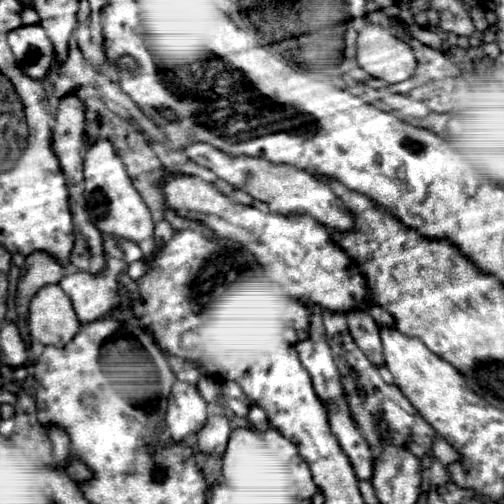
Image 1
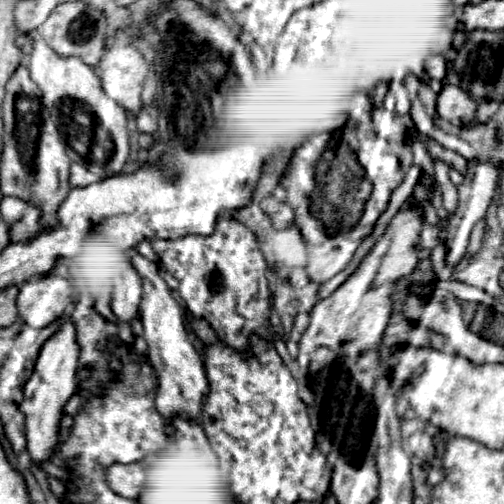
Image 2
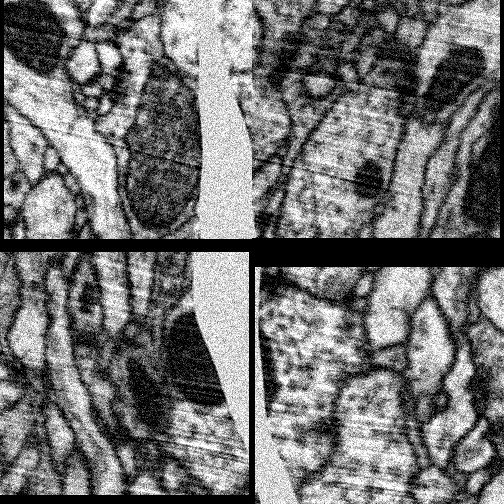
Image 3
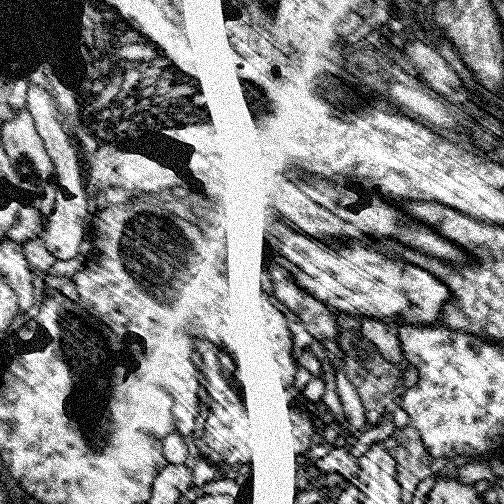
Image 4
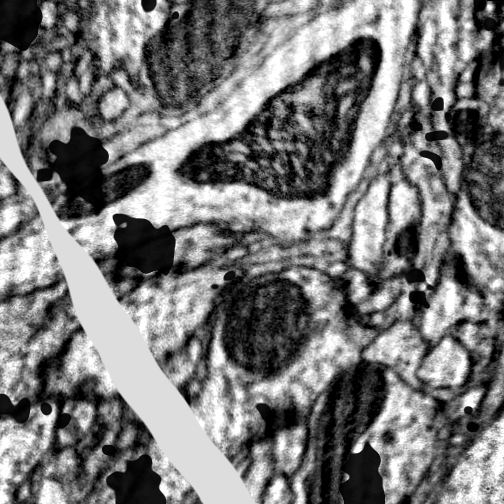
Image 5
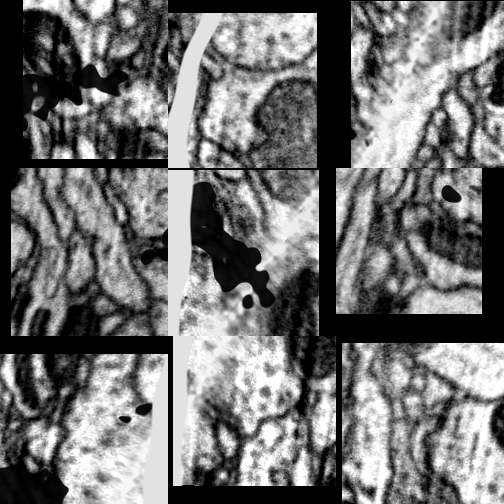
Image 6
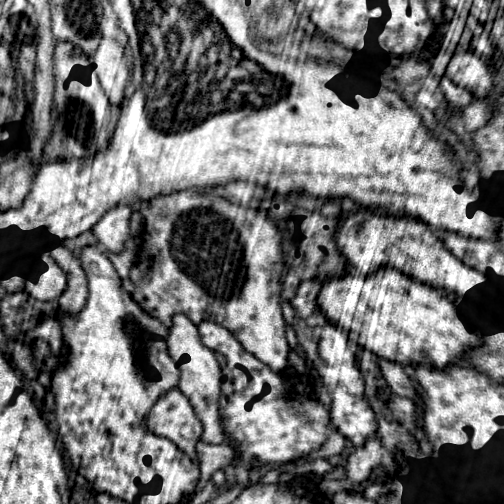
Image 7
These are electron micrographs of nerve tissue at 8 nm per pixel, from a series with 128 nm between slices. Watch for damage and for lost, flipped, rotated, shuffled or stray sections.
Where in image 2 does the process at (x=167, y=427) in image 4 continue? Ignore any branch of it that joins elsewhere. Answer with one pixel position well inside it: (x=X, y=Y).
(x=128, y=480)

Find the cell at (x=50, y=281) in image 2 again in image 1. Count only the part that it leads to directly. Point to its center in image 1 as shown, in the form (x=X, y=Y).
(x=53, y=322)

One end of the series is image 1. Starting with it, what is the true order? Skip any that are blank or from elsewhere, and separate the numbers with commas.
1, 5, 4, 7, 2, 6, 3

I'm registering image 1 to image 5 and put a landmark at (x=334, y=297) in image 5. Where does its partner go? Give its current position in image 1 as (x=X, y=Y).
(x=163, y=251)

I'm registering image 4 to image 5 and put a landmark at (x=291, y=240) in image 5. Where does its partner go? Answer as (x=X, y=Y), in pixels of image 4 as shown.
(x=136, y=176)

